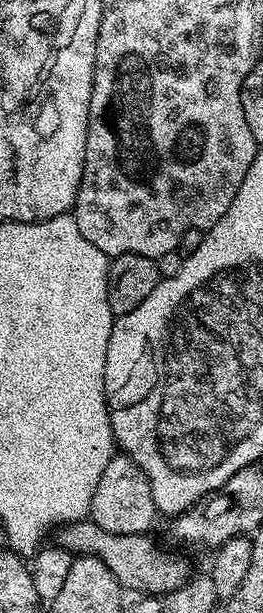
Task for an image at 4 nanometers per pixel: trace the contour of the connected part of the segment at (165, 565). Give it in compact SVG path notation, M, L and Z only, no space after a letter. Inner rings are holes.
M84 518L62 525L54 536L54 543L69 553L101 558L101 562L105 562L105 566L113 570L113 578L117 578L120 588L128 593L135 592L131 594L162 597L164 592L177 590L177 586L181 586L189 579L186 558L174 556L171 552L162 552L155 545L154 535L151 534L117 532L101 527L90 518Z

